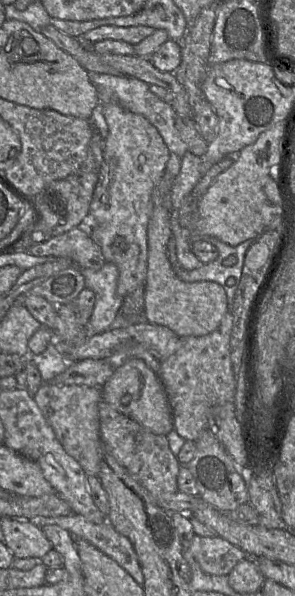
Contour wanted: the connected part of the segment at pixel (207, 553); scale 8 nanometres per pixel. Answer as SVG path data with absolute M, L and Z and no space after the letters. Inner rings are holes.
M194 535L186 550L209 575L228 575L235 565L247 557L237 546L219 537Z

